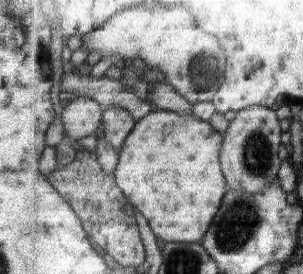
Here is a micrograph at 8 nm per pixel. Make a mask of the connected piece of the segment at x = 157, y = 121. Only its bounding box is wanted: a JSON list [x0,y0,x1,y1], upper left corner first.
[115,110,230,242]

